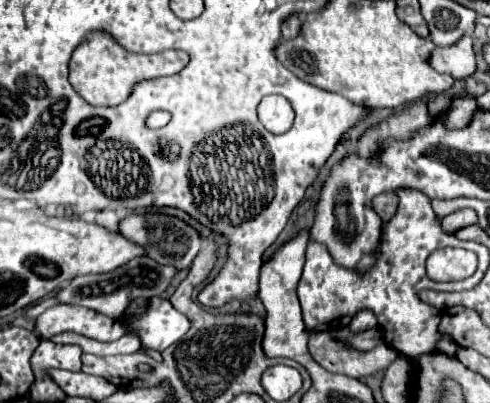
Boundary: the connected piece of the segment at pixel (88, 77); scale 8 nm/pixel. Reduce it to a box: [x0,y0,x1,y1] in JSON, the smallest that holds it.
[70,34,188,106]

